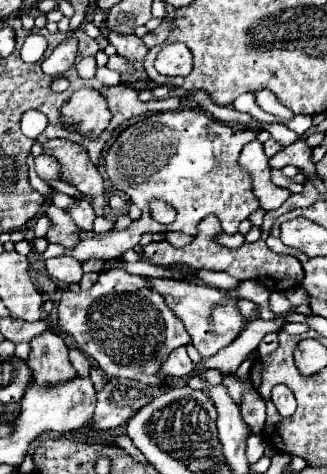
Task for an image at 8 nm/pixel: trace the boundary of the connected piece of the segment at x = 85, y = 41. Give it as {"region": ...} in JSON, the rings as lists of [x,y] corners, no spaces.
{"region":[[[82,29],[76,31],[76,37],[80,39],[80,53],[78,53],[78,59],[82,57],[88,57],[88,55],[96,55],[98,53],[98,43],[94,39],[90,39]]]}

